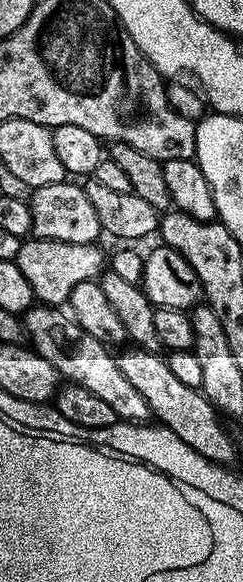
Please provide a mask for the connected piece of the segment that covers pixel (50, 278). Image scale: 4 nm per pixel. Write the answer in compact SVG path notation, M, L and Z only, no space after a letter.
M52 239L23 240L18 252L18 266L28 279L28 287L32 287L35 298L41 304L62 307L72 295L72 287L85 281L93 281L103 272L104 253L98 250L97 244L60 243Z

